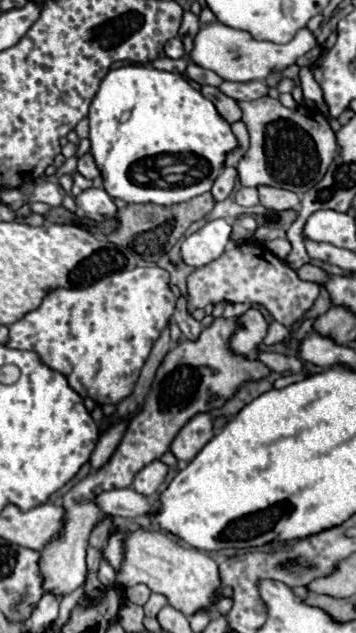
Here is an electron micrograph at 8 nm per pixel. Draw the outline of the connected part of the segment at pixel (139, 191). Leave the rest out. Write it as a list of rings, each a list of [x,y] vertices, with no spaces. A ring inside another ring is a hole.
[[[123,66],[109,70],[89,106],[89,142],[93,156],[111,198],[127,204],[179,204],[209,192],[219,176],[225,156],[237,148],[231,126],[217,114],[215,106],[203,98],[181,74],[161,72],[147,66]]]

